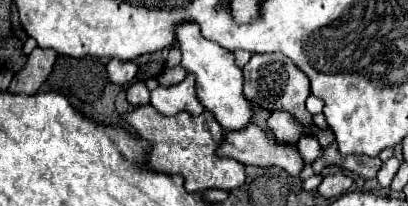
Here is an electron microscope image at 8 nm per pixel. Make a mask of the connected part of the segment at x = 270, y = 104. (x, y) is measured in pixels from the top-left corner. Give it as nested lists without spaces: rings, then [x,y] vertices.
[[[252,54],[250,62],[242,70],[244,70],[244,96],[254,106],[268,112],[276,112],[276,110],[290,112],[306,128],[316,128],[316,124],[312,122],[312,114],[306,114],[304,108],[304,102],[310,96],[310,80],[288,58],[284,58],[282,54]]]

